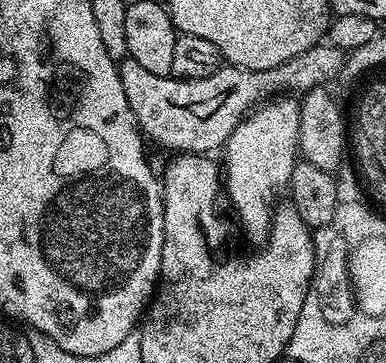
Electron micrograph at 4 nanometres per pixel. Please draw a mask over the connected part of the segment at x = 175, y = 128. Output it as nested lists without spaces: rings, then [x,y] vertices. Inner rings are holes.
[[[318,43],[307,47],[307,51],[299,51],[299,55],[295,55],[291,59],[287,59],[287,63],[283,63],[279,67],[274,69],[264,69],[263,71],[255,71],[253,69],[239,69],[235,65],[226,64],[224,67],[219,68],[213,72],[209,77],[204,77],[203,79],[195,79],[194,81],[181,81],[175,76],[160,77],[159,75],[151,75],[151,71],[147,71],[144,67],[139,67],[139,63],[130,61],[128,59],[122,60],[120,62],[119,68],[121,71],[121,82],[123,83],[123,95],[127,95],[127,103],[131,107],[131,111],[135,115],[137,120],[137,127],[141,130],[142,134],[146,138],[149,137],[157,145],[162,145],[165,149],[174,149],[172,152],[174,154],[180,155],[183,153],[199,153],[202,155],[212,154],[214,151],[212,149],[220,150],[224,146],[225,141],[231,135],[231,131],[235,131],[235,127],[239,124],[242,119],[245,118],[246,113],[257,108],[258,105],[262,104],[266,99],[272,98],[274,95],[284,94],[286,91],[293,91],[289,89],[298,89],[298,91],[304,91],[307,89],[315,89],[318,87],[328,86],[330,83],[328,81],[338,80],[341,77],[341,69],[345,66],[345,59],[347,53],[344,49],[337,49],[335,46],[328,43]]]

